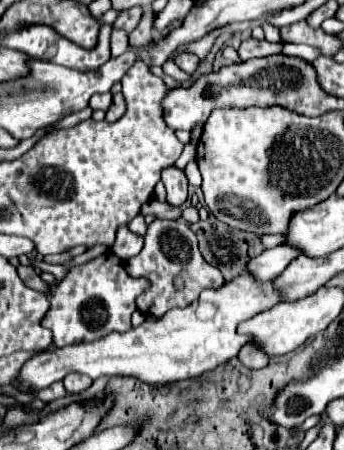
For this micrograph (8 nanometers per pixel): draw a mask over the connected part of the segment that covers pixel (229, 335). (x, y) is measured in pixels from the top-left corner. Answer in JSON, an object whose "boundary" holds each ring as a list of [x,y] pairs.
{"boundary":[[[242,273],[218,289],[204,289],[200,299],[192,301],[188,307],[170,309],[160,319],[148,317],[140,327],[134,327],[126,333],[110,333],[110,337],[102,337],[102,341],[78,343],[34,355],[30,361],[26,361],[16,381],[26,387],[44,389],[54,381],[62,381],[74,371],[92,379],[102,375],[134,375],[146,383],[162,385],[192,379],[238,357],[240,349],[254,339],[250,335],[238,335],[238,323],[272,309],[282,301],[284,299],[276,291],[274,281],[260,281],[252,273]]]}

